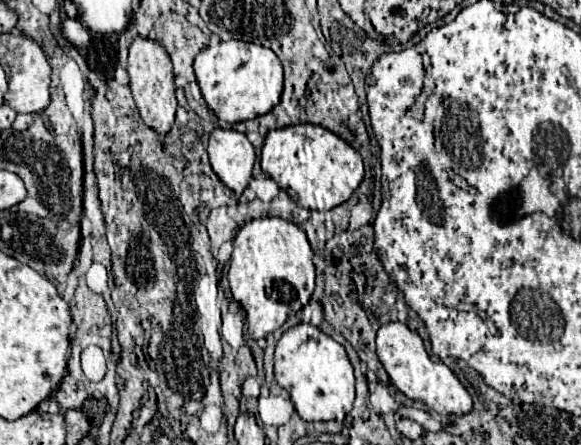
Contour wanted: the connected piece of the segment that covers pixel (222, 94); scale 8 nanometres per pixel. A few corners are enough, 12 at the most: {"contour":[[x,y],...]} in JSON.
{"contour":[[211,45],[195,57],[209,109],[231,125],[269,113],[281,61],[263,45]]}

